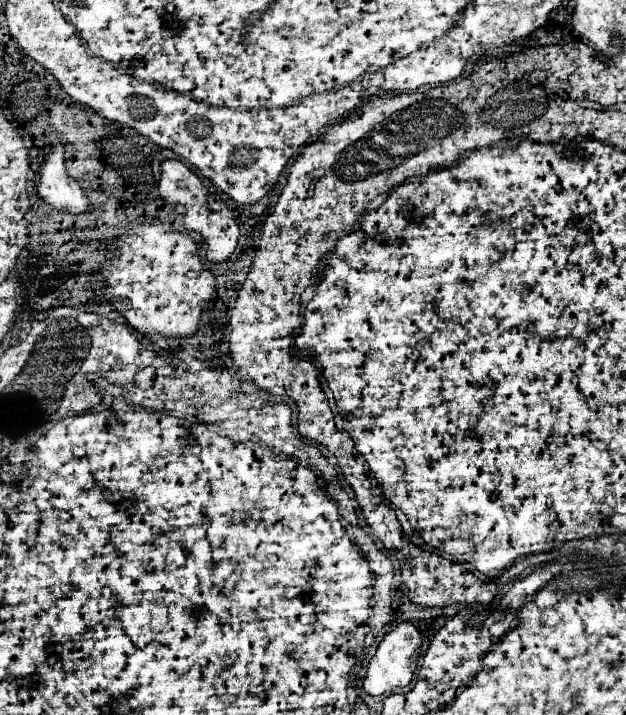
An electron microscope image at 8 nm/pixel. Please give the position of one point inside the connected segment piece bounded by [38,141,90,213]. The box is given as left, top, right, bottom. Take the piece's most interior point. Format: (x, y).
(55, 186)

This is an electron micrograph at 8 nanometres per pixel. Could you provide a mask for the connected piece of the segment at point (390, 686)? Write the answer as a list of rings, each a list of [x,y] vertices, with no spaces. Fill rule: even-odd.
[[[402,621],[398,623],[378,645],[376,655],[370,659],[368,663],[368,671],[366,671],[366,679],[364,679],[364,689],[368,695],[384,695],[384,693],[392,693],[398,691],[402,687],[406,687],[416,671],[416,661],[412,659],[412,655],[416,655],[416,651],[422,645],[422,633],[420,629],[412,623],[412,621]]]

